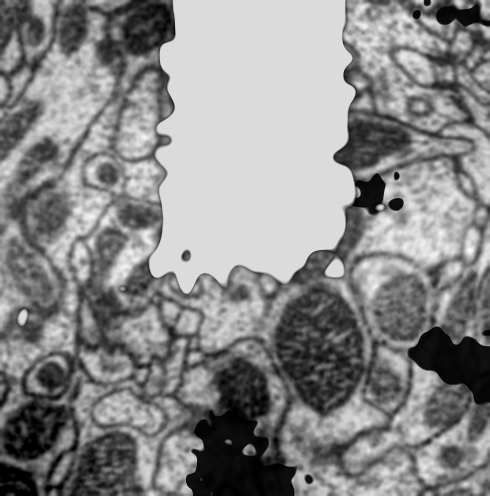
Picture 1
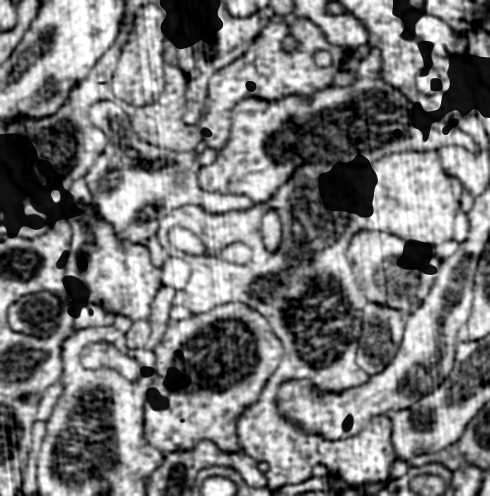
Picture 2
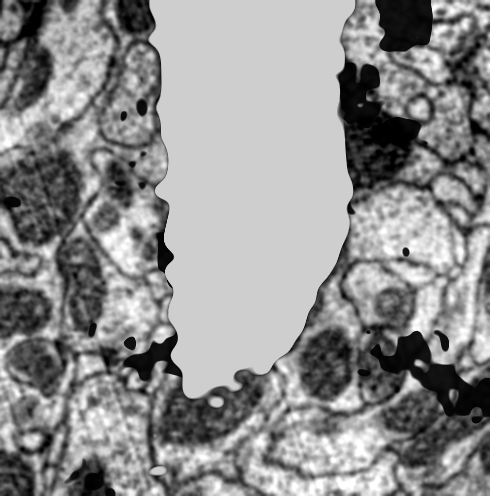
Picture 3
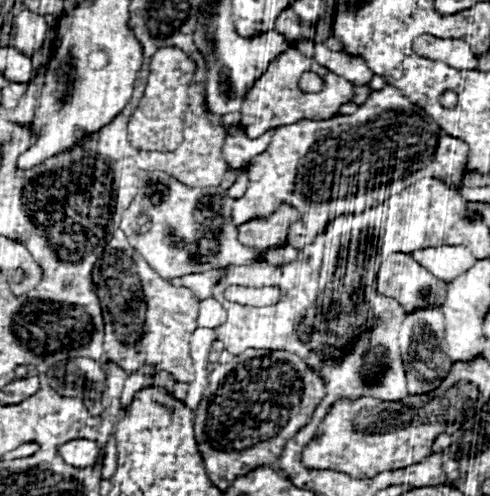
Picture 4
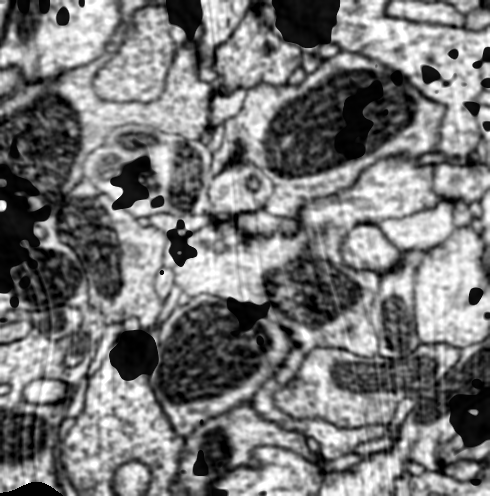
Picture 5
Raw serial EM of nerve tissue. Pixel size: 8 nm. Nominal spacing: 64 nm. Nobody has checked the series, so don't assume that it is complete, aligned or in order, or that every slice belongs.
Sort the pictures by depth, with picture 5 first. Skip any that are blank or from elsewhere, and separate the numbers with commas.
5, 4, 3, 2, 1

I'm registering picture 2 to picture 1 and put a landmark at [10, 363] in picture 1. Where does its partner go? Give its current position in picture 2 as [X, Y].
[0, 295]

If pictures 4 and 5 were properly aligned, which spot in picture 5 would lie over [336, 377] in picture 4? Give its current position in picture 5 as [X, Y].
[311, 331]

